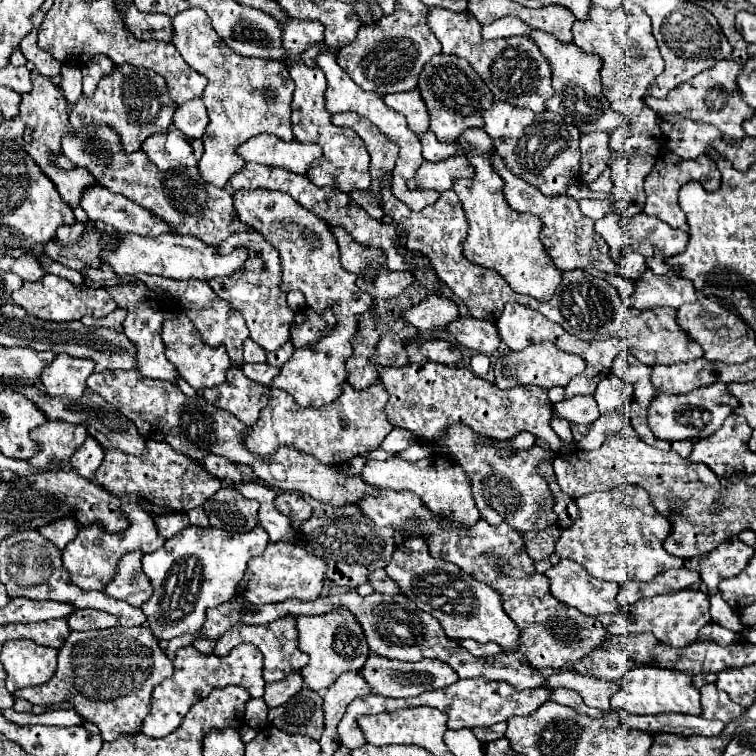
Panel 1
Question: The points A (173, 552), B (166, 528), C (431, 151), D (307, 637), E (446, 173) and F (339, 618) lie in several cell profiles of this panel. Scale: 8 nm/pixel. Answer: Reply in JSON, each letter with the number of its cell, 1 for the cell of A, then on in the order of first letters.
{"A":1,"B":2,"C":3,"D":4,"E":5,"F":4}

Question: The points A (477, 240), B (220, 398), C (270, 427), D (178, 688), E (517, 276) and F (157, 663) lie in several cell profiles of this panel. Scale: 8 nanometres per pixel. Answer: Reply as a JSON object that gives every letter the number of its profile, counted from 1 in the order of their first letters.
{"A":1,"B":2,"C":3,"D":4,"E":1,"F":5}

